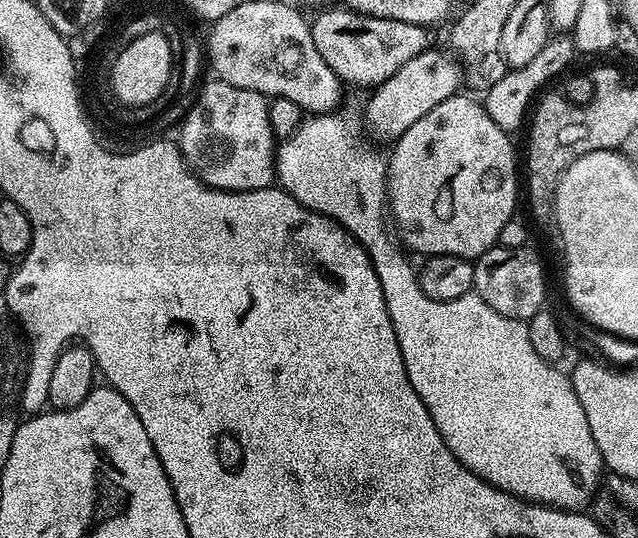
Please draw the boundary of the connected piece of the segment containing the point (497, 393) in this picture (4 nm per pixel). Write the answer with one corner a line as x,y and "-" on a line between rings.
343,111
304,116
297,131
293,131
293,135
286,138
278,146
275,154
275,175
278,184
307,209
312,209
314,213
331,218
342,229
346,229
352,237
359,240
363,250
369,255
377,279
381,283
381,291
385,295
389,319
393,323
393,331
397,335
397,343
401,347
401,355
405,363
405,371
409,375
409,383
413,383
413,391
417,391
417,395
425,403
437,431
445,439
445,447
449,447
449,451
453,451
453,455
457,455
459,462
469,471
473,471
473,475
485,479
485,483
489,483
506,493
512,493
514,497
522,497
523,500
536,505
551,505
555,509
586,510
594,502
595,492
599,490
599,482
605,476
605,466
601,459
601,451
597,451
597,443
593,443
593,431
589,431
589,419
585,419
585,410
581,408
581,399
577,399
577,391
573,391
570,376
566,372
562,373
559,367
556,367
552,362
541,359
541,355
537,355
537,351
533,351
533,342
529,340
527,322
509,319
505,315
493,311
493,307
489,307
489,303
482,301
478,293
472,291
461,295
461,299
438,301
437,299
429,299
429,295
425,295
425,291
421,291
416,266
414,264
411,266
407,262
408,254
401,248
400,242
396,240
389,228
387,161
384,154
382,157
381,154
374,153
373,150
363,146
363,141
359,136
362,135
364,126
360,125
353,118
346,117

